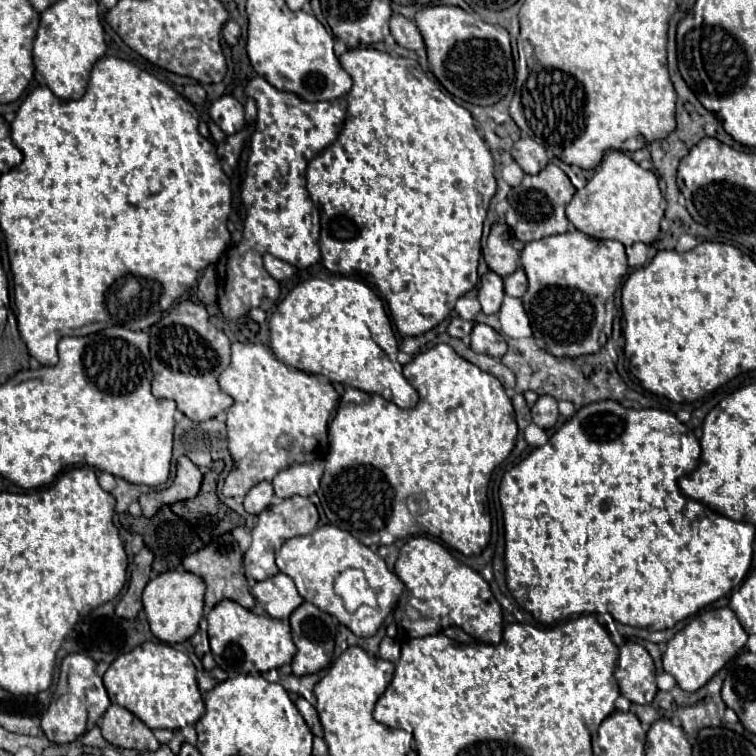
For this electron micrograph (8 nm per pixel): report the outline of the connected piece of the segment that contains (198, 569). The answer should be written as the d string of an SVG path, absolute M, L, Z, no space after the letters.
M225 534L219 540L207 544L205 548L185 556L183 558L183 568L187 572L193 572L193 574L197 574L197 576L201 576L205 580L205 584L207 584L205 606L213 608L217 602L227 598L227 600L233 600L233 602L245 606L247 610L251 610L255 606L255 598L249 592L249 584L247 584L245 574L241 572L241 560L243 560L243 556L239 552L239 546L237 546L235 538L231 534Z

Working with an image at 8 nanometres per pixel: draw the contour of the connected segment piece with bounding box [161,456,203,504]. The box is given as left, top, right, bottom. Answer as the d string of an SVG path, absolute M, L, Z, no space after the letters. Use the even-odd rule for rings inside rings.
M179 456L177 476L175 476L173 484L167 490L161 492L163 502L173 504L173 502L179 502L179 500L195 498L199 488L201 488L201 480L203 480L203 474L199 472L199 468L187 456Z

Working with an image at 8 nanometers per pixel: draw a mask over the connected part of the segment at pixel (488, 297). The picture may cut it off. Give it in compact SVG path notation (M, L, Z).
M487 272L481 278L481 288L479 288L479 302L483 308L483 314L495 314L501 308L503 302L503 278L499 278L495 272Z

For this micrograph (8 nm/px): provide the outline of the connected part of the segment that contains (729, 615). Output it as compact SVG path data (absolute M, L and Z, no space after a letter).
M731 608L705 610L693 616L689 624L667 642L667 650L663 654L663 668L677 680L677 686L681 686L681 690L693 692L705 686L713 678L713 674L719 672L745 646L745 642L747 632L739 624Z

